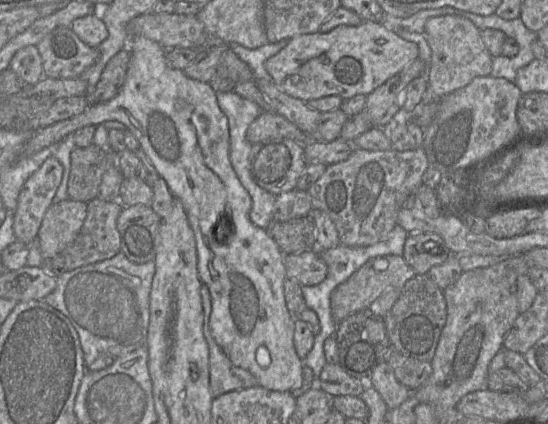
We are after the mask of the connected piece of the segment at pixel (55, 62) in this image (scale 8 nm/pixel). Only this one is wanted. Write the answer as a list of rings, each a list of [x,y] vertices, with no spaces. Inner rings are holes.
[[[71,27],[54,29],[36,47],[42,59],[44,76],[54,79],[78,78],[86,69],[94,65],[99,57],[98,49],[84,43]]]

